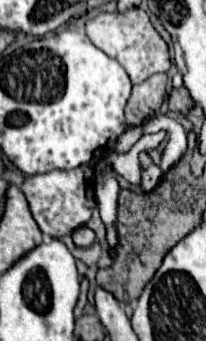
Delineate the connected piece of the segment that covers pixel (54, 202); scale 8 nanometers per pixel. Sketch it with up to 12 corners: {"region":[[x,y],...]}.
{"region":[[89,166],[29,176],[23,194],[43,234],[85,226]]}

